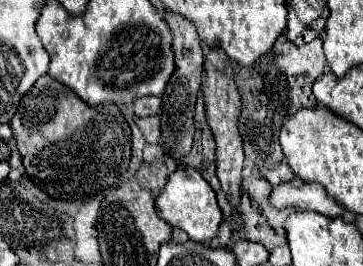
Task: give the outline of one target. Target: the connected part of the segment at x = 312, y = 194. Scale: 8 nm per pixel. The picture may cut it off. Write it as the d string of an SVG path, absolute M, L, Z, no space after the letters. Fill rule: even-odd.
M299 178L295 182L275 186L271 190L271 206L275 206L277 210L285 210L289 206L293 206L295 210L313 210L329 218L343 214L343 208L327 196L323 186L307 184Z

